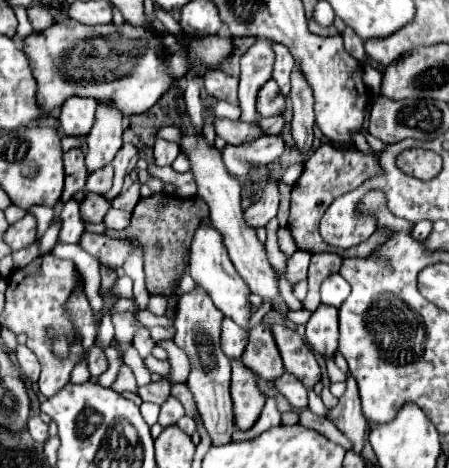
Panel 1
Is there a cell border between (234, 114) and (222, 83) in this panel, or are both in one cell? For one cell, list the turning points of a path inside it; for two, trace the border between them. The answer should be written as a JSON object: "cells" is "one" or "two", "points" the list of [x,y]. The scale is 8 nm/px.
{"cells":"two","points":[[214,101],[222,100],[231,103],[232,105],[239,106]]}

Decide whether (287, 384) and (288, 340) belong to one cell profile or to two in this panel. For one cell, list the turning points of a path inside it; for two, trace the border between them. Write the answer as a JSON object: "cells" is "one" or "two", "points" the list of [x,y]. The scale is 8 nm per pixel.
{"cells":"two","points":[[285,372],[295,375],[304,384],[304,387],[307,387],[308,390]]}

